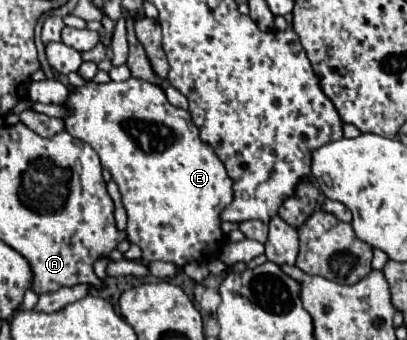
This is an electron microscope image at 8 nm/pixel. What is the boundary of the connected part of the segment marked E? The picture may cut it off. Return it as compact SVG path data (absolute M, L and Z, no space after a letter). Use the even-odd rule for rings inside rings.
M128 78L124 82L110 80L106 84L86 82L70 90L64 106L68 110L68 116L64 116L68 134L90 144L98 152L102 166L118 184L122 206L128 214L126 240L140 246L144 262L164 260L184 266L190 260L210 262L218 258L224 242L224 234L220 230L220 212L234 198L232 180L228 178L226 168L214 150L200 140L200 132L186 110L172 106L160 86L138 78Z

